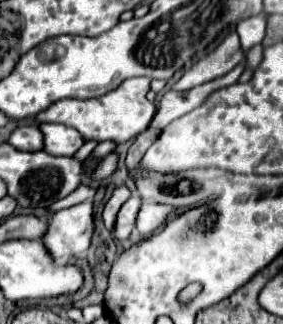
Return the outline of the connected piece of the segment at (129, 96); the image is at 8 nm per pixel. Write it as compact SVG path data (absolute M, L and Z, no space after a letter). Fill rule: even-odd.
M133 77L125 79L115 91L109 91L107 95L95 99L63 99L59 103L53 103L47 111L41 111L37 115L37 121L71 125L83 133L85 141L113 141L121 145L143 133L155 115L155 105L145 97L150 90L152 80L149 77ZM109 99L119 99L119 105L111 105L111 117L99 117L99 115L109 115Z

